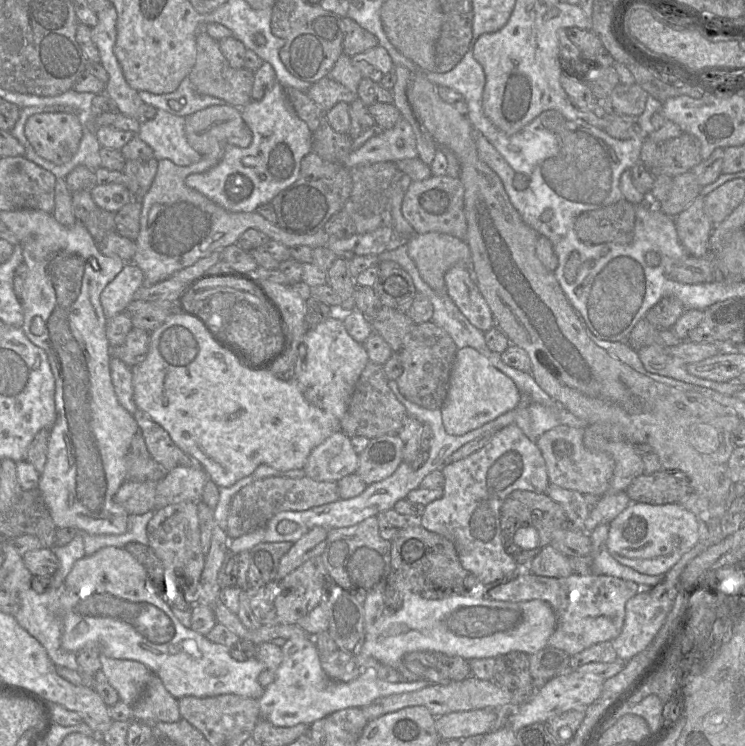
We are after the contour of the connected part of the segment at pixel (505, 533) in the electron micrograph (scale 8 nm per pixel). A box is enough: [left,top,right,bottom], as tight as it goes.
[500,490,569,568]

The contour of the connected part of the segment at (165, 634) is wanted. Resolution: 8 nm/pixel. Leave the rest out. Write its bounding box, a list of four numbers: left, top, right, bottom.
[58,546,264,700]

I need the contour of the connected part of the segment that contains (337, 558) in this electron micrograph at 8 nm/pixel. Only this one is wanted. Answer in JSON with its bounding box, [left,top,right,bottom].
[321,517,391,596]

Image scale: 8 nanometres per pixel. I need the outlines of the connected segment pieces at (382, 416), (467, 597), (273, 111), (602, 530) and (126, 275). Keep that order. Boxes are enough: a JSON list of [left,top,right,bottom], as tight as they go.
[[340,361,409,439],[356,592,555,668],[185,82,312,212],[589,524,664,588],[100,262,143,319]]

